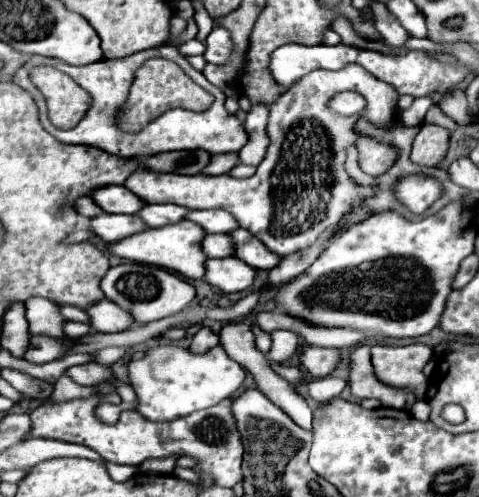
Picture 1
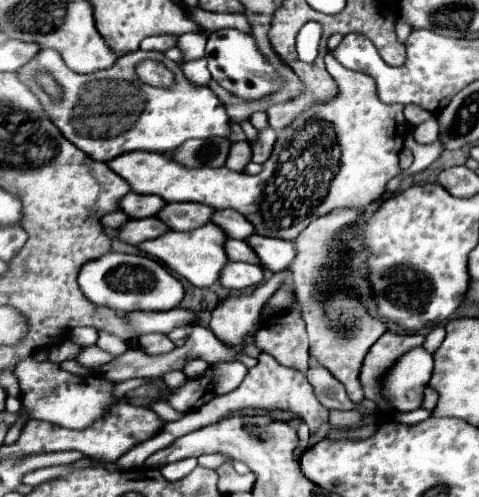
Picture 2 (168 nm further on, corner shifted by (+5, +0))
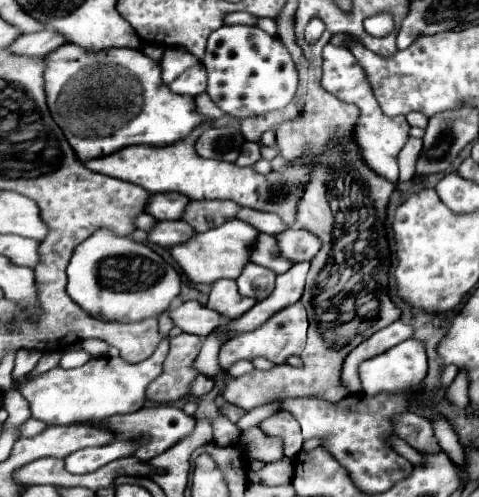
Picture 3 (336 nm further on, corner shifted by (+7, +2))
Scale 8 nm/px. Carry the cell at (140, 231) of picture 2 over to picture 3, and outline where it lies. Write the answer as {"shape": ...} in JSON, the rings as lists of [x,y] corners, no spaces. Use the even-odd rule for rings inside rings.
{"shape":[[[177,220],[177,222],[157,222],[157,226],[153,226],[151,232],[147,232],[147,242],[159,244],[163,248],[169,248],[173,244],[189,240],[193,234],[195,234],[195,230],[187,222],[183,222],[183,220]]]}

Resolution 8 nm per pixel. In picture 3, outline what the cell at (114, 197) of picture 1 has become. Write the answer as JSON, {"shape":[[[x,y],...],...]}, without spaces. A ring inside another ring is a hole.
{"shape":[[[177,192],[169,194],[151,194],[149,202],[145,204],[145,214],[163,214],[163,216],[153,216],[157,220],[179,220],[189,198]]]}

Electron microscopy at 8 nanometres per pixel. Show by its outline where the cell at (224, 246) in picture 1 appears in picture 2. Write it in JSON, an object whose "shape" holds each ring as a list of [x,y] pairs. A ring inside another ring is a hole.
{"shape":[[[227,240],[225,244],[225,250],[227,250],[227,256],[231,260],[241,260],[241,262],[251,262],[251,264],[261,264],[259,256],[253,252],[253,248],[243,242],[243,240]]]}

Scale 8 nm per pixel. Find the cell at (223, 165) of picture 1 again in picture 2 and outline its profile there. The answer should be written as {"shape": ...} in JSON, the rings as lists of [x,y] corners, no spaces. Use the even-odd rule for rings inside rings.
{"shape":[[[245,140],[245,142],[235,142],[231,146],[231,152],[229,152],[229,158],[227,158],[227,168],[231,170],[245,170],[245,166],[251,162],[251,144]]]}

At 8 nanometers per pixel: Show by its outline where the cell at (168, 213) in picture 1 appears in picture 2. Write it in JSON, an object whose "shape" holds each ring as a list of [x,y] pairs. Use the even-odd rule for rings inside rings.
{"shape":[[[181,202],[181,204],[167,204],[163,212],[159,212],[159,218],[171,226],[171,230],[189,232],[195,228],[201,228],[211,222],[215,214],[215,208],[207,204],[197,202]]]}

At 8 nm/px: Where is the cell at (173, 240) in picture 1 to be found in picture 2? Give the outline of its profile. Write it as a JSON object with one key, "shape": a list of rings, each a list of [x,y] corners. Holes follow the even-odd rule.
{"shape":[[[207,224],[197,228],[195,232],[167,232],[167,236],[159,236],[159,240],[147,240],[147,244],[139,244],[139,250],[147,252],[151,258],[163,262],[167,268],[177,272],[179,276],[187,278],[197,288],[209,288],[221,276],[221,270],[227,266],[229,258],[225,254],[227,234],[215,226]]]}

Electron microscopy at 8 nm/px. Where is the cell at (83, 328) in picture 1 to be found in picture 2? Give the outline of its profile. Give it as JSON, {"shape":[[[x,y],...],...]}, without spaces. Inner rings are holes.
{"shape":[[[75,328],[75,330],[71,330],[69,338],[71,338],[71,342],[75,342],[79,346],[95,346],[99,334],[95,332],[95,328]]]}

